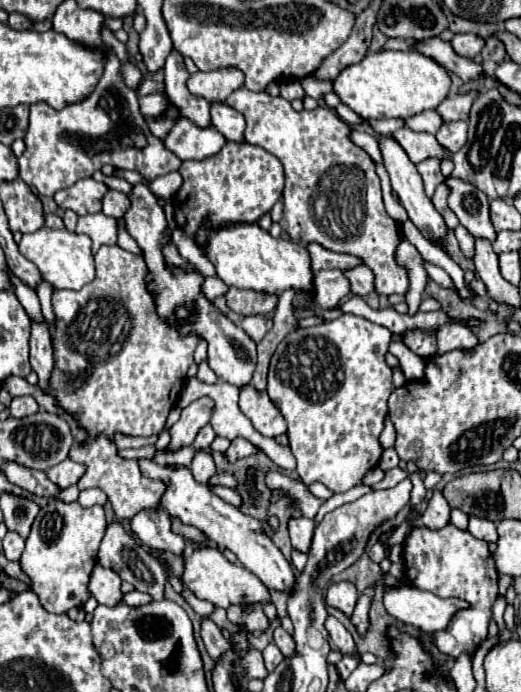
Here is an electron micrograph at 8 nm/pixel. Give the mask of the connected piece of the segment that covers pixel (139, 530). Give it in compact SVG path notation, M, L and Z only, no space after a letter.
M161 508L141 510L141 514L135 514L131 518L131 530L151 550L155 548L183 554L185 538L181 538L181 534L175 534L171 530L171 516Z

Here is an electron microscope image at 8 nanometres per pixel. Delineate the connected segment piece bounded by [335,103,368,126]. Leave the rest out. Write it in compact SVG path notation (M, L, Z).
M341 103L336 108L335 111L339 118L341 118L347 124L362 124L367 126L367 122L363 120L358 114L351 110L348 106Z

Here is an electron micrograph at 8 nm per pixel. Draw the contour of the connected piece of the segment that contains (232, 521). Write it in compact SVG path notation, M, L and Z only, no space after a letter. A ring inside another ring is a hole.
M139 458L137 462L141 468L141 474L145 474L147 478L165 482L167 488L165 488L165 494L161 496L161 506L167 508L167 512L171 516L179 518L181 522L185 522L189 526L197 526L197 530L201 530L219 548L229 548L239 558L239 562L247 570L251 570L265 586L275 588L275 590L285 590L285 592L293 590L293 584L295 584L293 568L283 558L281 550L269 540L269 536L265 534L259 520L241 514L235 506L231 506L231 504L223 502L219 496L215 496L207 486L197 484L193 480L189 468L159 466L147 458Z

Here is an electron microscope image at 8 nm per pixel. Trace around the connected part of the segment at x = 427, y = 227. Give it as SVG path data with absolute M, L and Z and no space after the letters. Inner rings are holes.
M385 136L385 138L381 140L381 152L383 152L385 168L387 168L389 178L391 178L391 186L393 186L393 190L397 192L401 204L405 206L405 210L407 210L407 214L409 214L409 220L417 226L417 230L419 230L431 244L435 244L435 242L439 242L439 240L445 242L445 236L447 236L449 228L447 228L443 216L435 210L433 202L427 198L427 194L425 194L425 190L423 190L421 174L417 174L415 164L407 158L405 150L403 150L391 136Z

